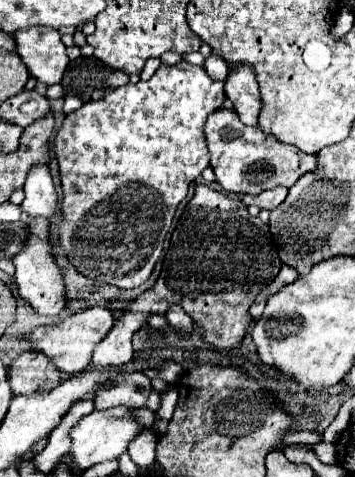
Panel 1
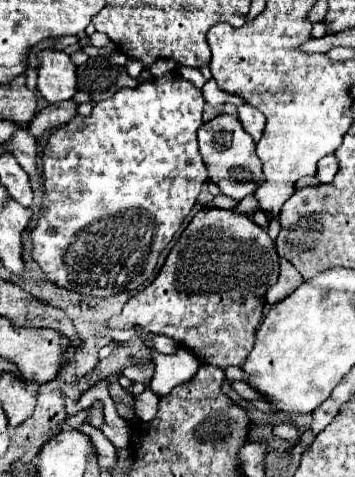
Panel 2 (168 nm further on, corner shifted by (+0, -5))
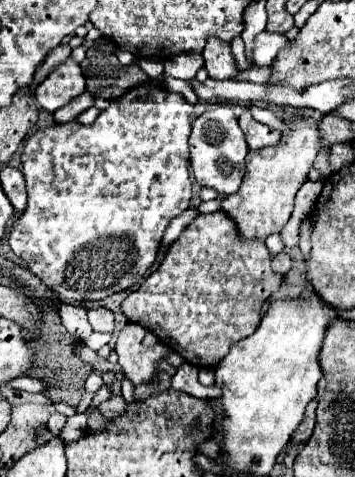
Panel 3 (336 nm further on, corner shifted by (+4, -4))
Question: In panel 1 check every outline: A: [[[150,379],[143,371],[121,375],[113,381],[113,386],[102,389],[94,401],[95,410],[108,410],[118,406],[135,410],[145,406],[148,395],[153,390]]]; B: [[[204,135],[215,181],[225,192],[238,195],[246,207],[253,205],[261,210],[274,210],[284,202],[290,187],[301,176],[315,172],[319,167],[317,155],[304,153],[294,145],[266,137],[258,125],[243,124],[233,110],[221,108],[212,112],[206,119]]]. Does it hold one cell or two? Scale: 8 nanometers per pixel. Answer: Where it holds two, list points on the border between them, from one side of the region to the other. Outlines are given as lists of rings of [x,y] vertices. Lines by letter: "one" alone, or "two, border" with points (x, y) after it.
A: one
B: two, border (289, 188), (285, 185), (276, 185), (264, 189), (258, 194), (242, 193), (238, 196)

